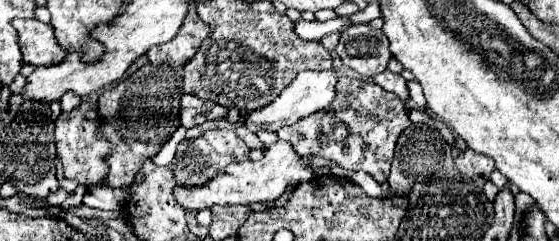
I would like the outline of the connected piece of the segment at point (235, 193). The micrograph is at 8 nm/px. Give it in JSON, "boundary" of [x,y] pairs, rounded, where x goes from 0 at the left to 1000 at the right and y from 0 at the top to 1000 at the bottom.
{"boundary":[[[499,581],[485,614],[474,622],[474,647],[460,672],[438,664],[420,672],[392,705],[388,730],[381,730],[374,755],[360,772],[313,772],[309,813],[331,871],[363,871],[377,863],[385,846],[410,855],[410,846],[449,846],[449,838],[488,838],[496,830],[517,772],[531,772],[542,747],[556,747],[560,714],[549,689],[546,656],[535,656],[531,631],[521,614],[521,598]]]}

